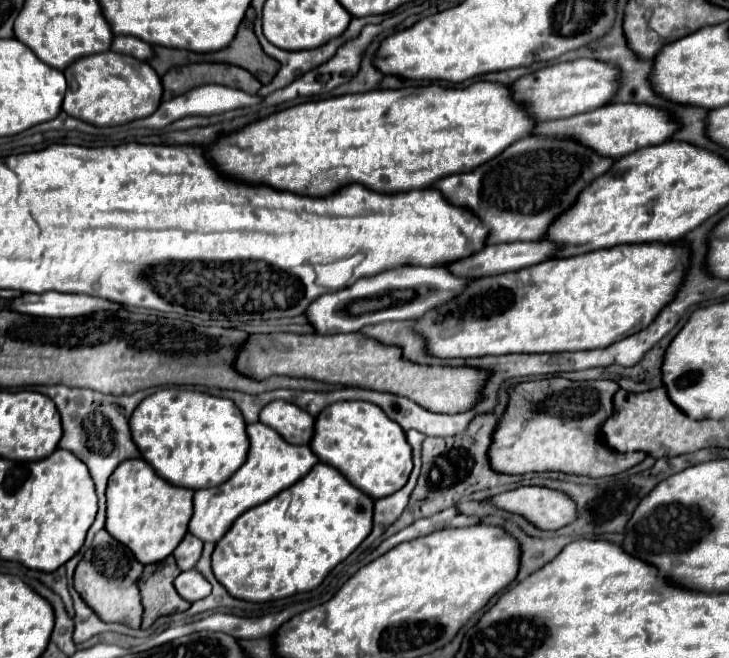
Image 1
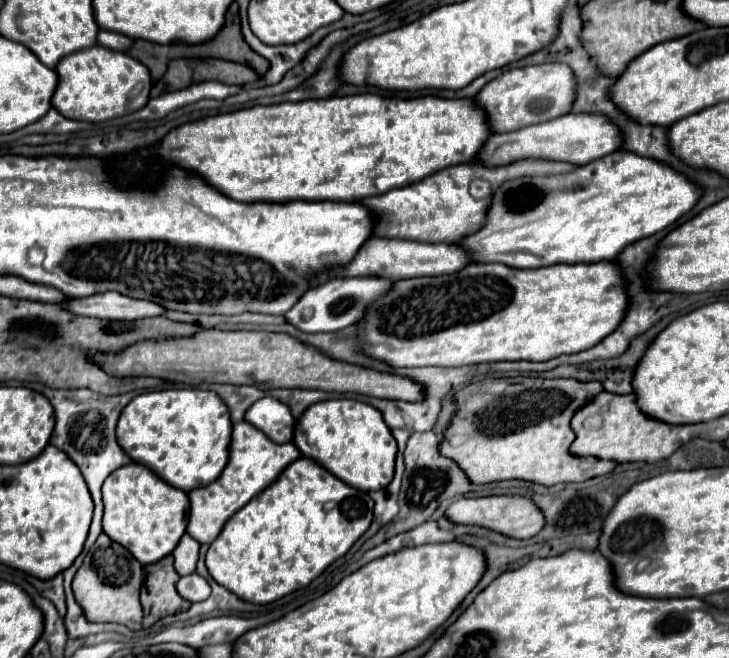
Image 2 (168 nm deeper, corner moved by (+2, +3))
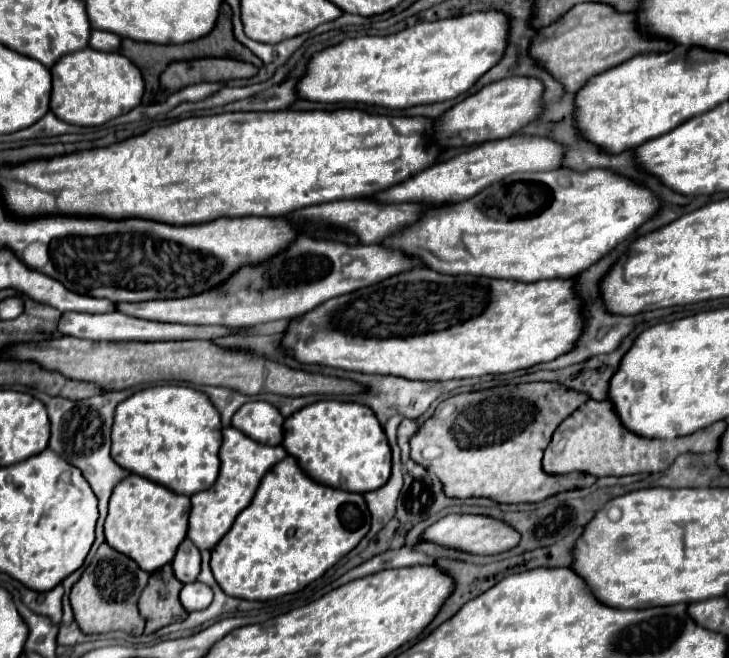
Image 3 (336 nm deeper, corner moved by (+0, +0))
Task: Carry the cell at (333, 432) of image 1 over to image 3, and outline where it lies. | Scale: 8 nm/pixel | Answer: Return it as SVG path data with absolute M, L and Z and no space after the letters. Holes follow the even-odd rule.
M317 401L285 419L283 447L319 483L335 489L367 493L383 487L391 477L391 449L375 413L361 403Z

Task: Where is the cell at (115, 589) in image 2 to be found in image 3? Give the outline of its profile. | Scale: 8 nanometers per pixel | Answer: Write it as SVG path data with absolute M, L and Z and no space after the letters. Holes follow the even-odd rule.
M103 543L93 561L85 567L81 579L71 589L71 607L81 631L107 633L121 629L131 635L141 635L145 621L139 615L137 601L143 587L147 585L147 579L149 573L143 571L133 559L129 559L123 553L117 553L107 543Z

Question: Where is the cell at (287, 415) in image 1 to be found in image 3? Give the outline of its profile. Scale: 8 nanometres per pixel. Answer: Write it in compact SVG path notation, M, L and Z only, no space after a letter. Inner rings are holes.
M249 401L233 415L233 427L265 445L283 443L283 415L265 401Z

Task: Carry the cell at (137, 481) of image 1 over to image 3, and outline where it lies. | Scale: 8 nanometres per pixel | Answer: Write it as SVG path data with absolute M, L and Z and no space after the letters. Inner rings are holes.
M127 475L115 485L105 519L105 539L119 553L127 553L143 571L155 571L173 561L189 527L189 497L163 489L163 485L139 475Z

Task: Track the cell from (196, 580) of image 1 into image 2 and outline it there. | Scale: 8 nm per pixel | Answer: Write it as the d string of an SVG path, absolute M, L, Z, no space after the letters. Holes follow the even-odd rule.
M189 574L189 576L183 576L179 578L177 582L177 592L189 600L189 602L201 602L201 600L207 600L209 594L211 594L211 586L207 584L205 578L201 578L199 574Z

